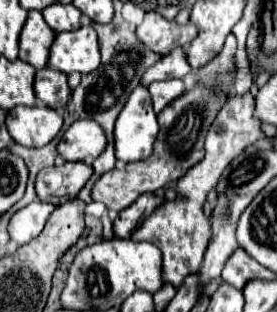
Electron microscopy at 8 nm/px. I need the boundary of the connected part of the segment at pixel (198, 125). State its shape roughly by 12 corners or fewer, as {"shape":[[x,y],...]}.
{"shape":[[193,85],[157,115],[151,157],[103,173],[93,201],[121,211],[203,159],[231,93]]}

